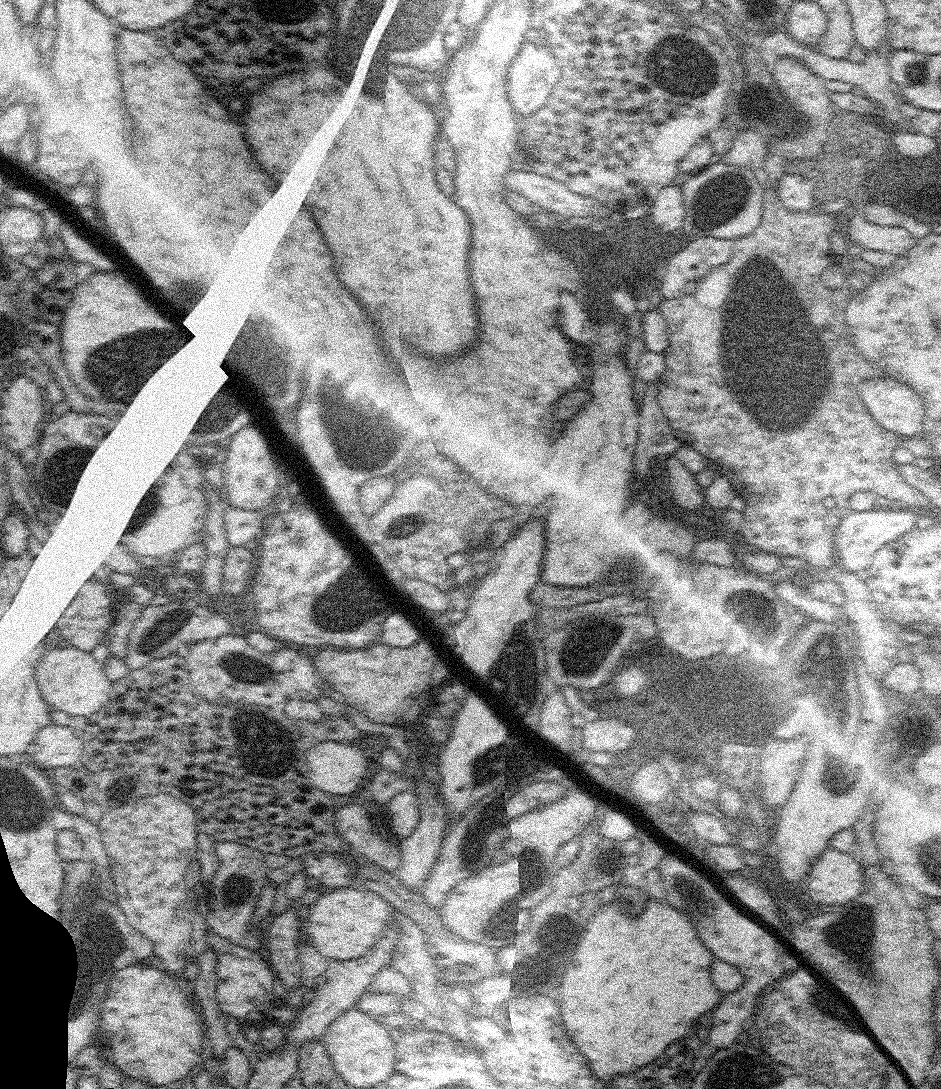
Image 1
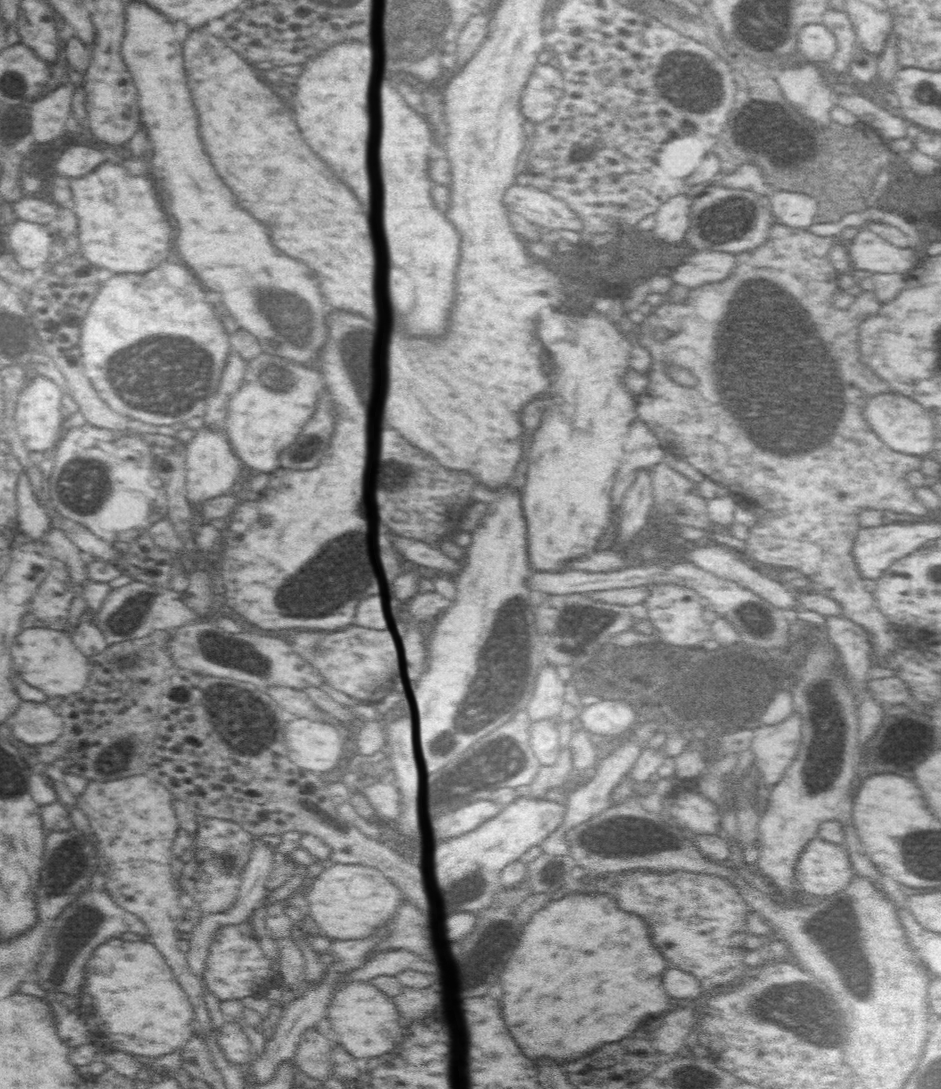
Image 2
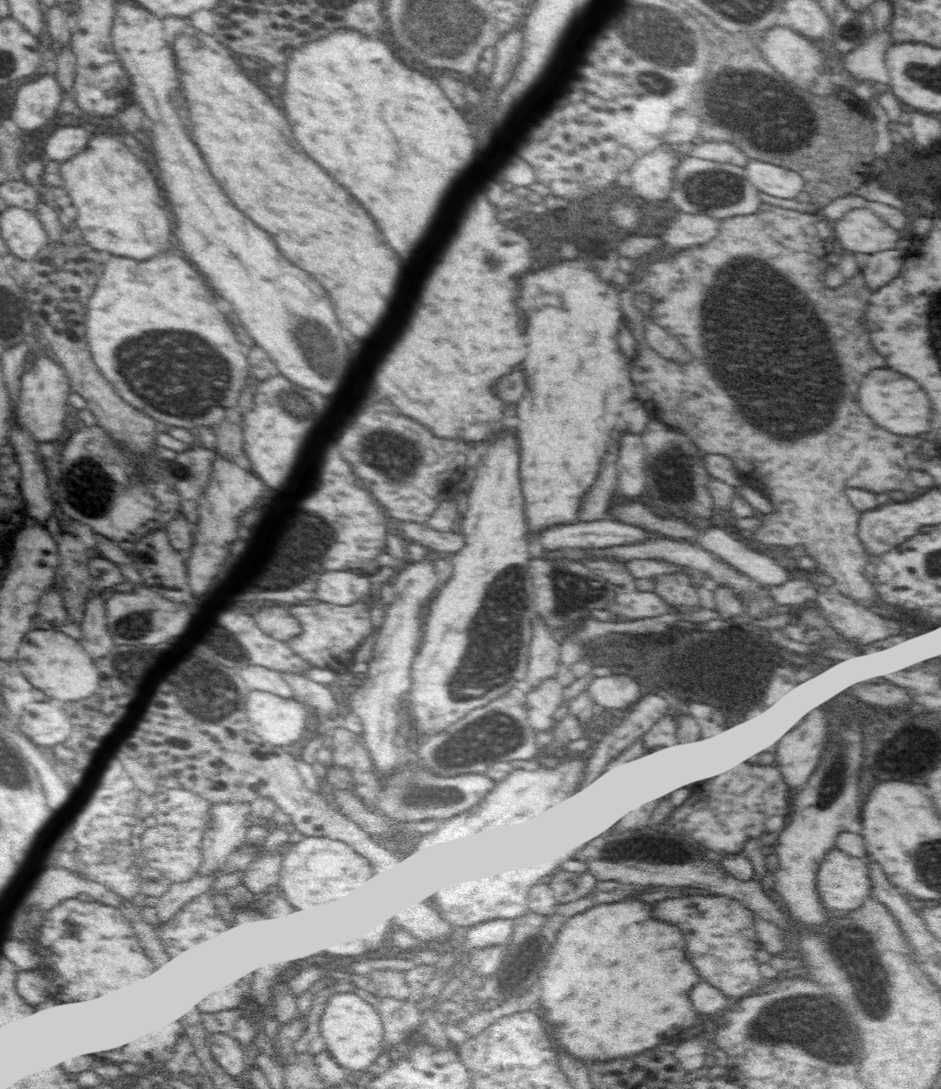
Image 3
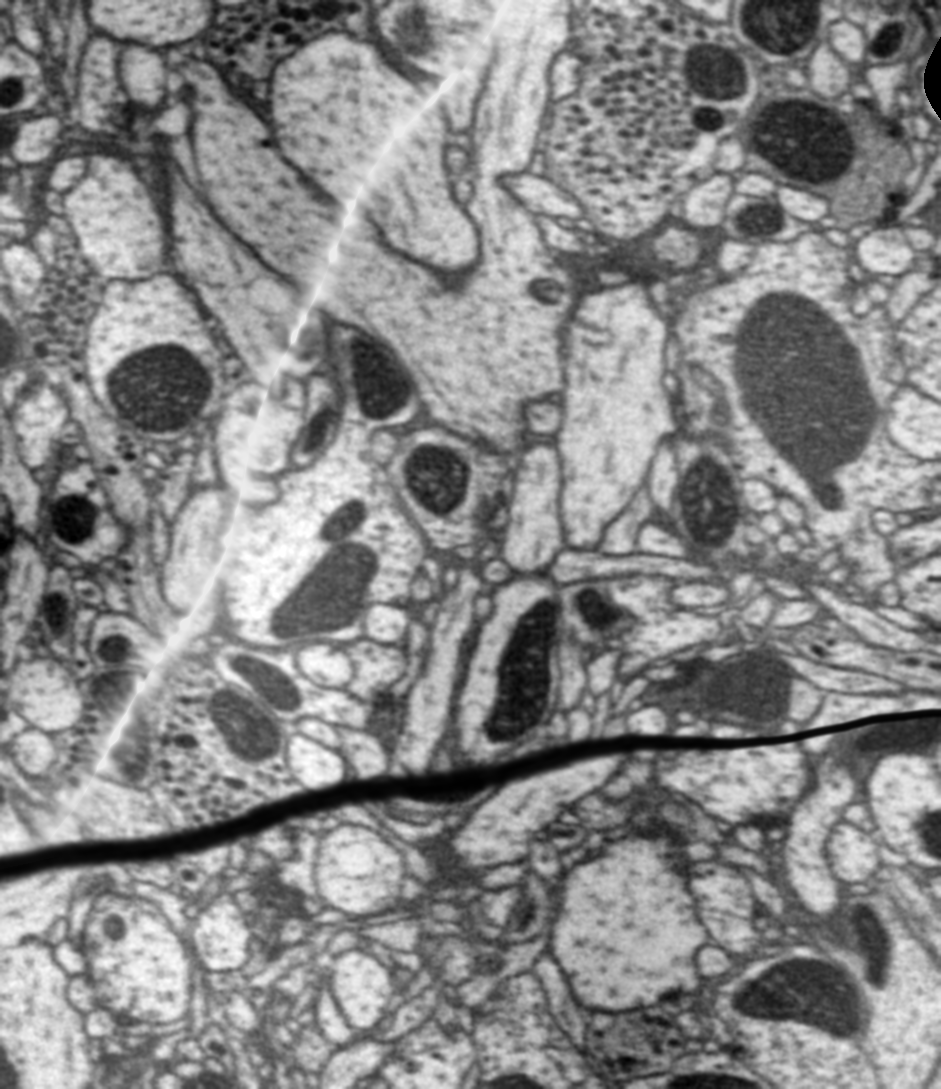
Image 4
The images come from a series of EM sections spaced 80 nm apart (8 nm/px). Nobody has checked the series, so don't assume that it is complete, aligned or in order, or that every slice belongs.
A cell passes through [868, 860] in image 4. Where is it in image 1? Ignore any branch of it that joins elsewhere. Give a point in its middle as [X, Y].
[836, 879]

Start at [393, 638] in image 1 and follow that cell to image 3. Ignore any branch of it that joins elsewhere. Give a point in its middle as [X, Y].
[344, 589]

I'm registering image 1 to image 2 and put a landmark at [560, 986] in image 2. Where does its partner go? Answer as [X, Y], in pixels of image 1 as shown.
[627, 985]

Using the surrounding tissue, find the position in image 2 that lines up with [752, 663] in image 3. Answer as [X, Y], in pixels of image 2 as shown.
[755, 682]

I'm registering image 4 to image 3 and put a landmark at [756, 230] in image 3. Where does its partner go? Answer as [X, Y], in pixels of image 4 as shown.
[786, 256]

